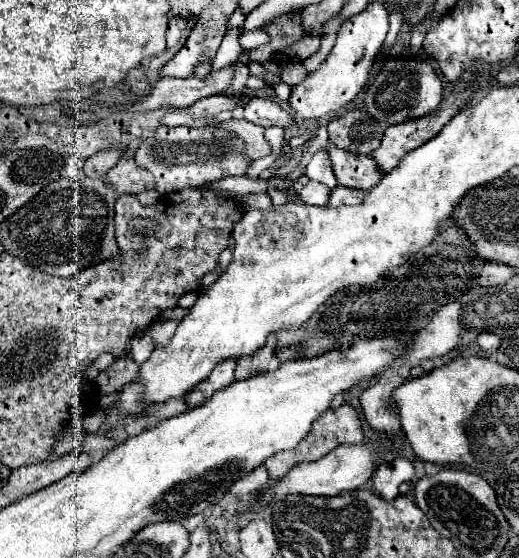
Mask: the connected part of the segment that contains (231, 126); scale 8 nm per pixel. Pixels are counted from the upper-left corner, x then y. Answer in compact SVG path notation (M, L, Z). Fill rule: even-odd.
M230 119L230 121L222 121L222 123L208 123L210 127L222 127L230 133L234 133L236 137L240 137L244 141L244 159L248 161L256 161L262 157L268 157L272 153L272 147L268 145L266 137L264 137L264 127L258 127L254 123L248 123L244 119Z

